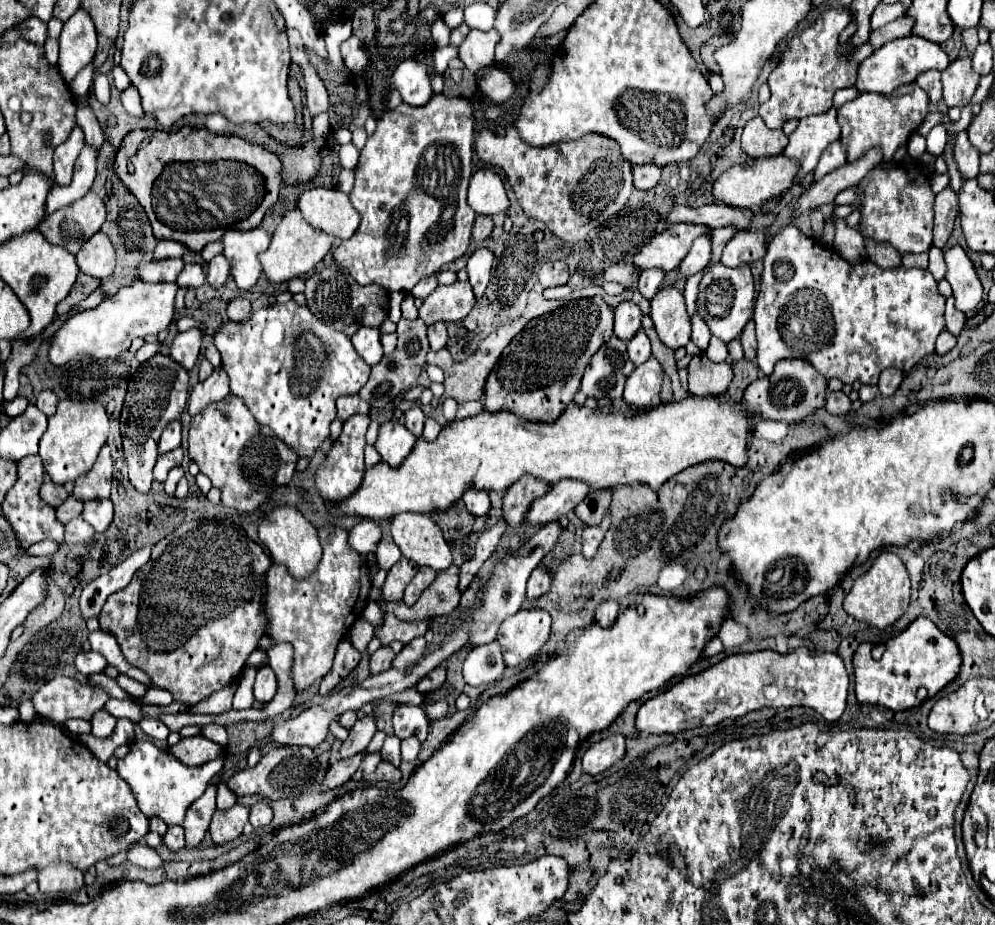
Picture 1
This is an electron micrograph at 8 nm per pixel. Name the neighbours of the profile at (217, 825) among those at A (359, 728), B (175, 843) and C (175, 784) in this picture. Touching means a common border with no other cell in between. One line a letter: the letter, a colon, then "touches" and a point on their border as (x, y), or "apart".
A: apart
B: apart
C: apart

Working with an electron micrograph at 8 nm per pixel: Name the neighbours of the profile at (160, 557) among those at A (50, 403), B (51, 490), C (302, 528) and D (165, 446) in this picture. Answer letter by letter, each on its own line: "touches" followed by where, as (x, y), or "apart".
A: apart
B: apart
C: touches (267, 552)
D: apart

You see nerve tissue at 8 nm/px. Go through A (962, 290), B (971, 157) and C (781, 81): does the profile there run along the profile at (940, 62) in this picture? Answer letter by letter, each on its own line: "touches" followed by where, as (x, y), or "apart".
A: apart
B: apart
C: touches (855, 75)

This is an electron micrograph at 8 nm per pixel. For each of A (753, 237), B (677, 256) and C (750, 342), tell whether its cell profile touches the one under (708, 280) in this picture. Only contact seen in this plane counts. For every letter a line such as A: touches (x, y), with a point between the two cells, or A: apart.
A: touches (731, 266)
B: apart
C: touches (744, 328)

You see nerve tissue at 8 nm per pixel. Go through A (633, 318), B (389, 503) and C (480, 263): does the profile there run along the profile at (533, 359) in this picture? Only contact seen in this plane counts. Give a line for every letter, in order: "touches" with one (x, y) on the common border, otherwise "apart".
A: touches (613, 322)
B: touches (529, 422)
C: apart

